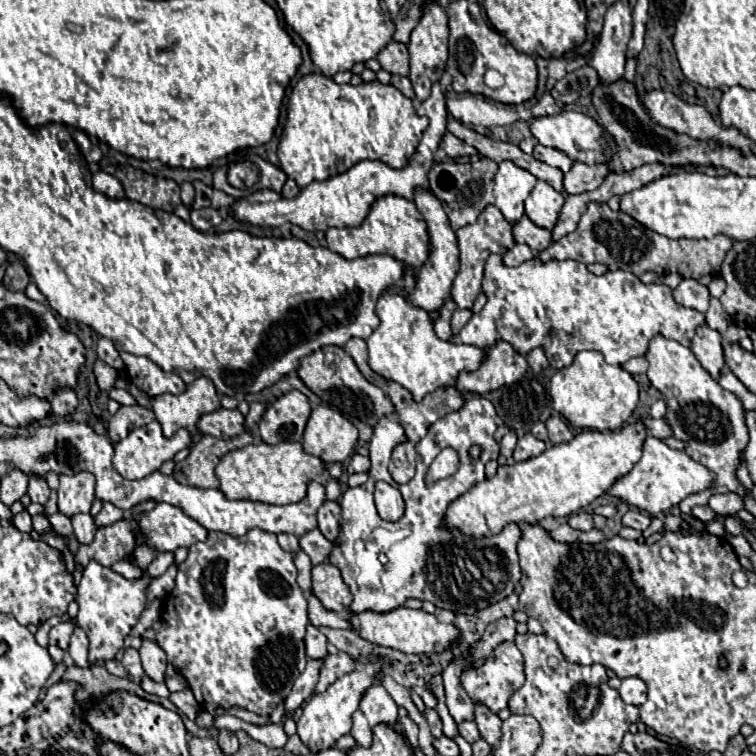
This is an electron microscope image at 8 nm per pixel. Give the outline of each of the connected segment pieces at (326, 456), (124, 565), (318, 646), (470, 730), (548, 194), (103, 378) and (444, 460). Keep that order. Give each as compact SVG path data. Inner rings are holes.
M316 407L304 431L304 449L324 463L344 461L354 453L358 429L330 407Z
M116 561L110 569L116 571L116 573L120 573L126 579L140 579L140 575L142 575L142 569L138 565L130 563L130 561Z
M314 625L308 627L308 633L306 633L304 641L306 641L306 655L310 659L324 659L328 655L328 649L326 649L328 641Z
M464 721L458 725L458 733L468 741L468 743L474 743L476 739L480 739L480 731L476 727L474 721Z
M538 181L536 187L526 197L526 215L544 229L552 229L558 213L564 205L564 195L554 191L548 183Z
M96 361L94 363L94 377L100 389L112 389L114 381L116 381L116 369L112 369L110 365L106 365L104 361Z
M444 449L432 463L430 471L428 471L428 483L434 483L438 479L450 477L454 475L458 469L458 455L452 449Z

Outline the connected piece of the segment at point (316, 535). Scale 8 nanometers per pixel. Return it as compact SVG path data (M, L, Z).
M312 529L304 537L300 537L300 549L308 553L308 557L312 559L312 565L324 563L326 557L330 555L332 547L334 547L334 543L328 541L318 529Z

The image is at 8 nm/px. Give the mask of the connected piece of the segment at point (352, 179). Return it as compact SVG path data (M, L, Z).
M438 83L432 85L432 93L426 101L422 101L416 109L418 115L424 115L430 119L428 129L424 131L424 137L420 139L414 155L408 159L408 165L402 169L394 169L382 161L360 161L354 167L350 167L346 173L334 175L322 183L314 181L308 187L300 191L298 197L286 199L282 193L276 193L272 189L258 189L250 193L248 197L236 199L230 205L230 215L246 225L256 227L282 227L284 223L298 225L306 231L326 231L328 227L356 227L364 221L364 217L370 211L370 205L382 197L382 195L400 195L404 199L412 201L414 187L428 187L428 171L432 167L432 153L438 149L440 139L446 133L446 99L442 95L442 89Z

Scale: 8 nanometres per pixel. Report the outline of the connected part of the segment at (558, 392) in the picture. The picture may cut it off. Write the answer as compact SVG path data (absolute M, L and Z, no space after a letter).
M596 351L576 353L572 365L562 367L550 379L554 409L578 429L618 429L639 402L639 386L634 377L620 365L608 365Z

